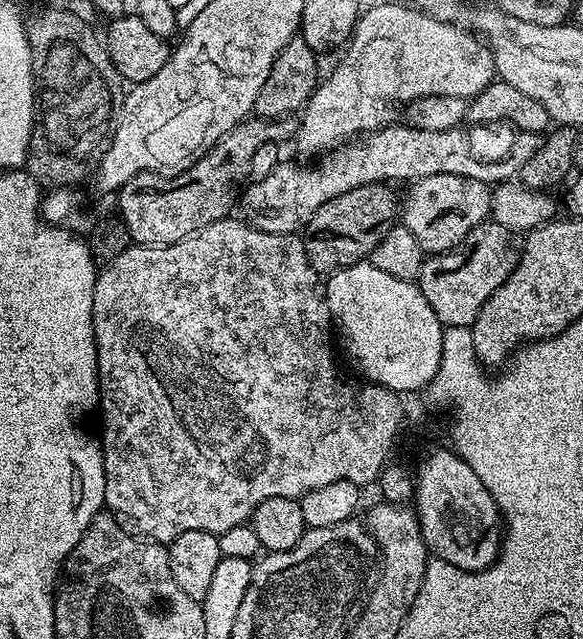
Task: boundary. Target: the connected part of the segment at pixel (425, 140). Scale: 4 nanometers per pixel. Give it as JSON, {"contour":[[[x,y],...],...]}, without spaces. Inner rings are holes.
{"contour":[[[406,123],[389,125],[340,144],[338,149],[320,156],[317,166],[281,163],[265,179],[251,181],[241,193],[242,216],[247,224],[266,233],[298,234],[315,214],[317,207],[321,207],[321,203],[362,185],[396,183],[395,181],[414,183],[429,175],[442,173],[472,177],[488,183],[507,183],[518,174],[521,167],[525,167],[525,163],[529,163],[529,159],[533,159],[541,144],[540,134],[519,131],[509,155],[491,165],[486,156],[475,157],[471,150],[471,141],[462,133],[462,128],[425,131],[412,129]]]}

